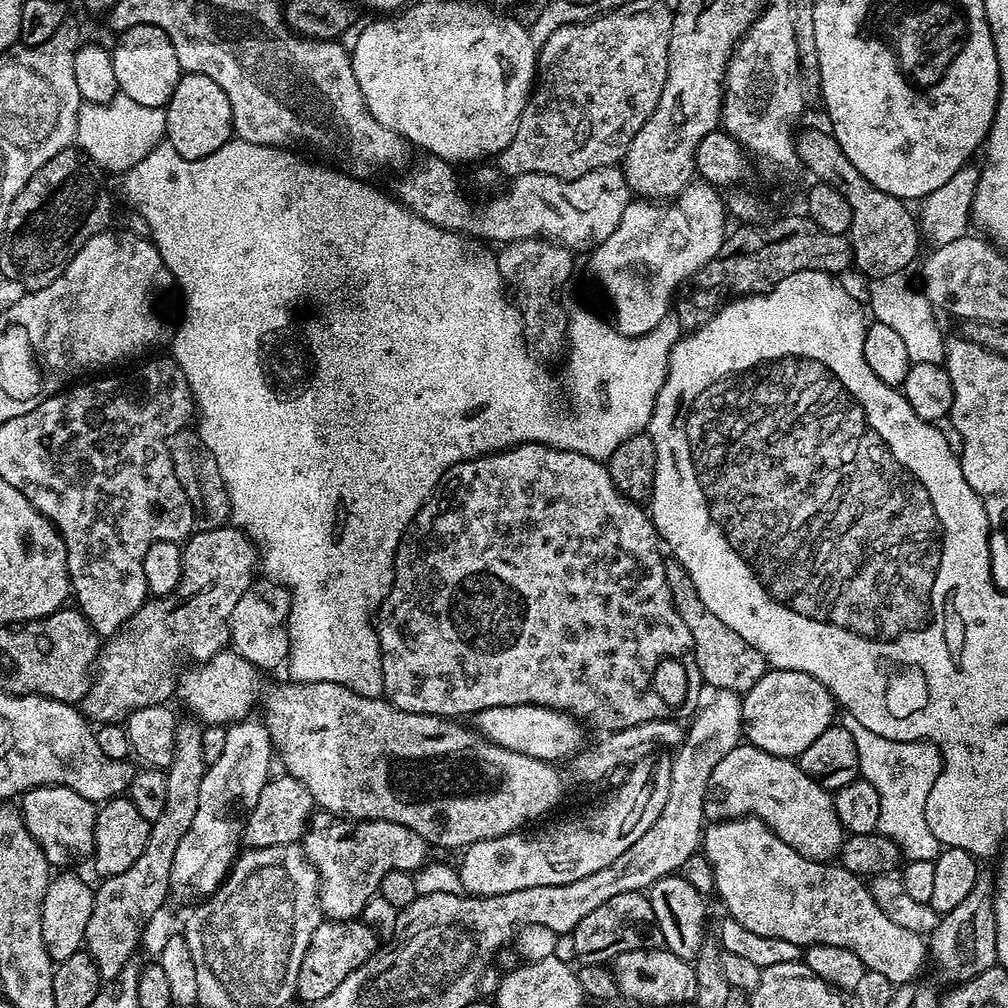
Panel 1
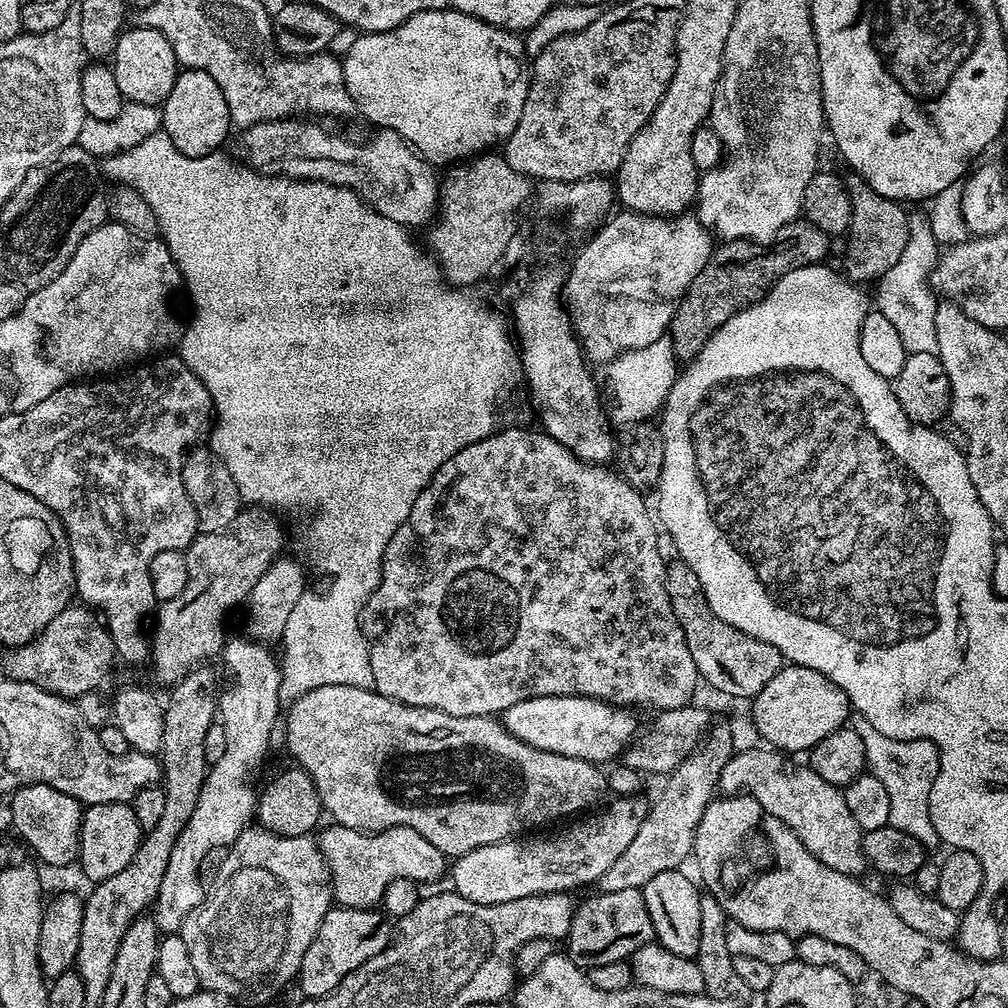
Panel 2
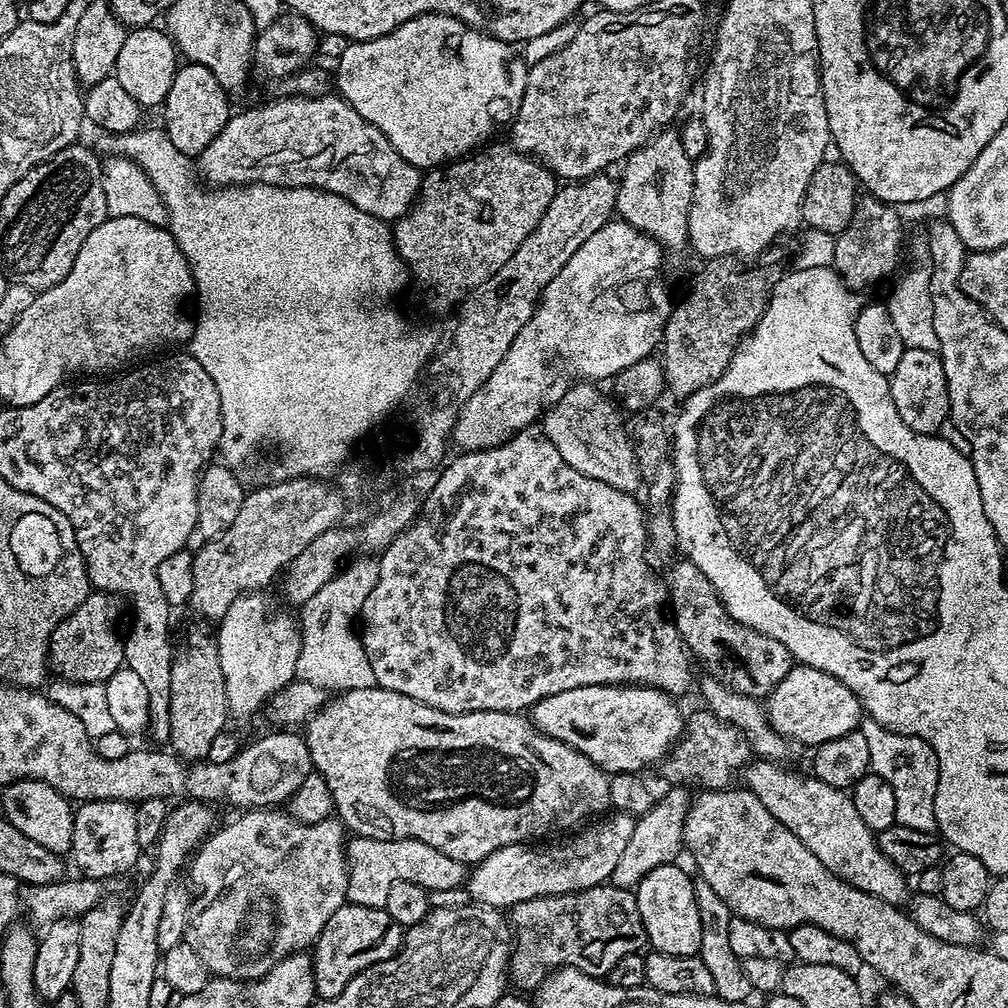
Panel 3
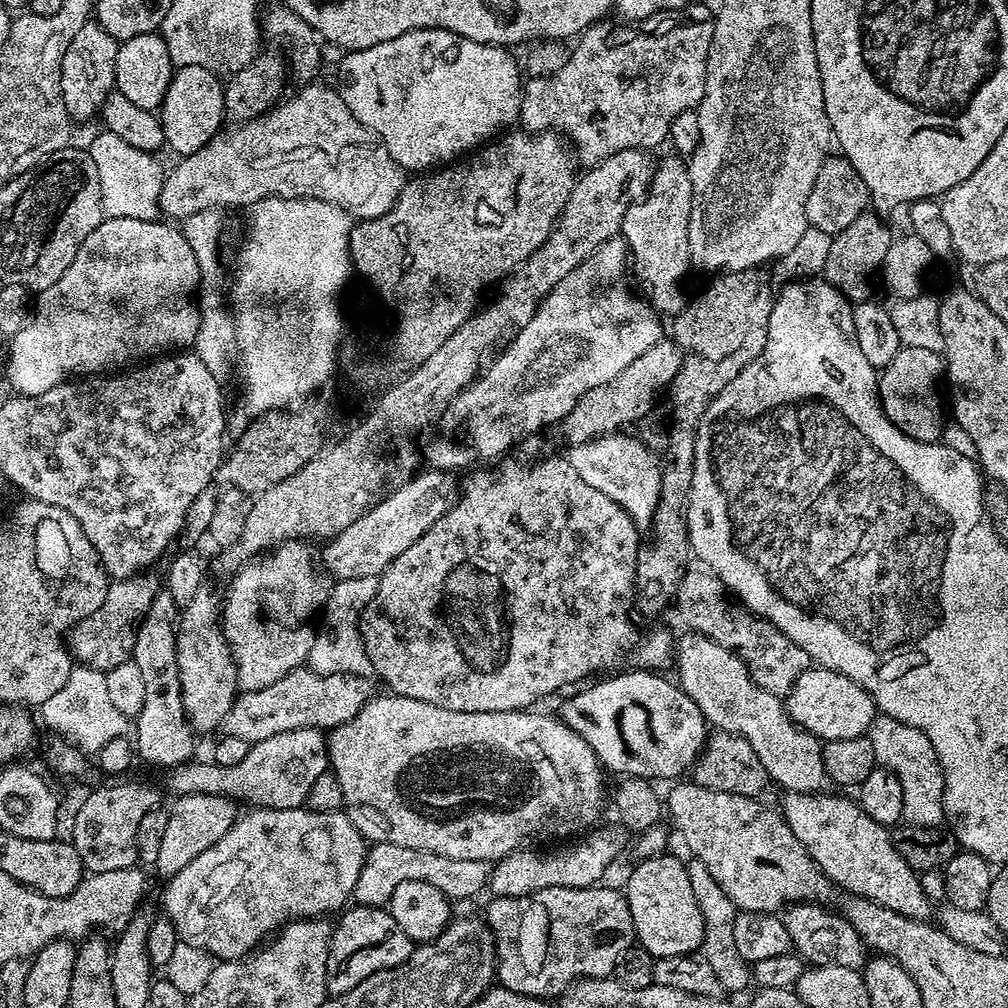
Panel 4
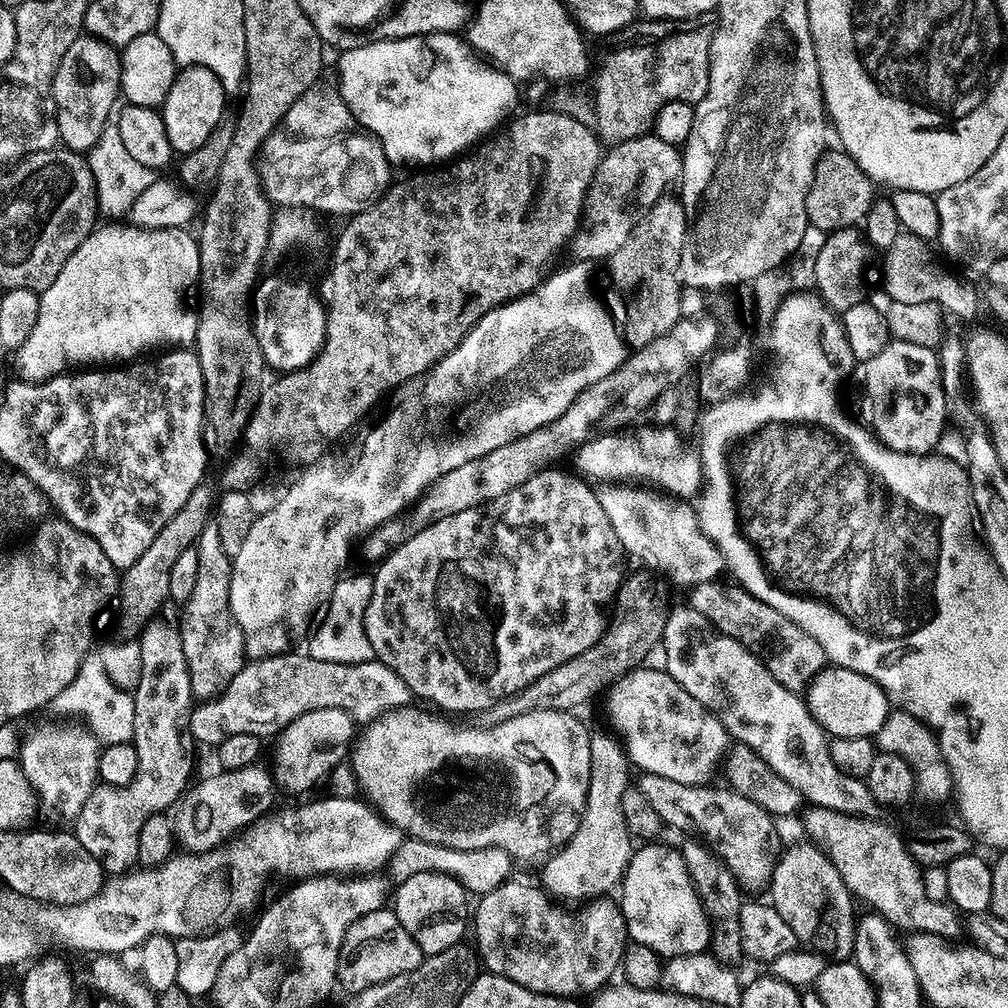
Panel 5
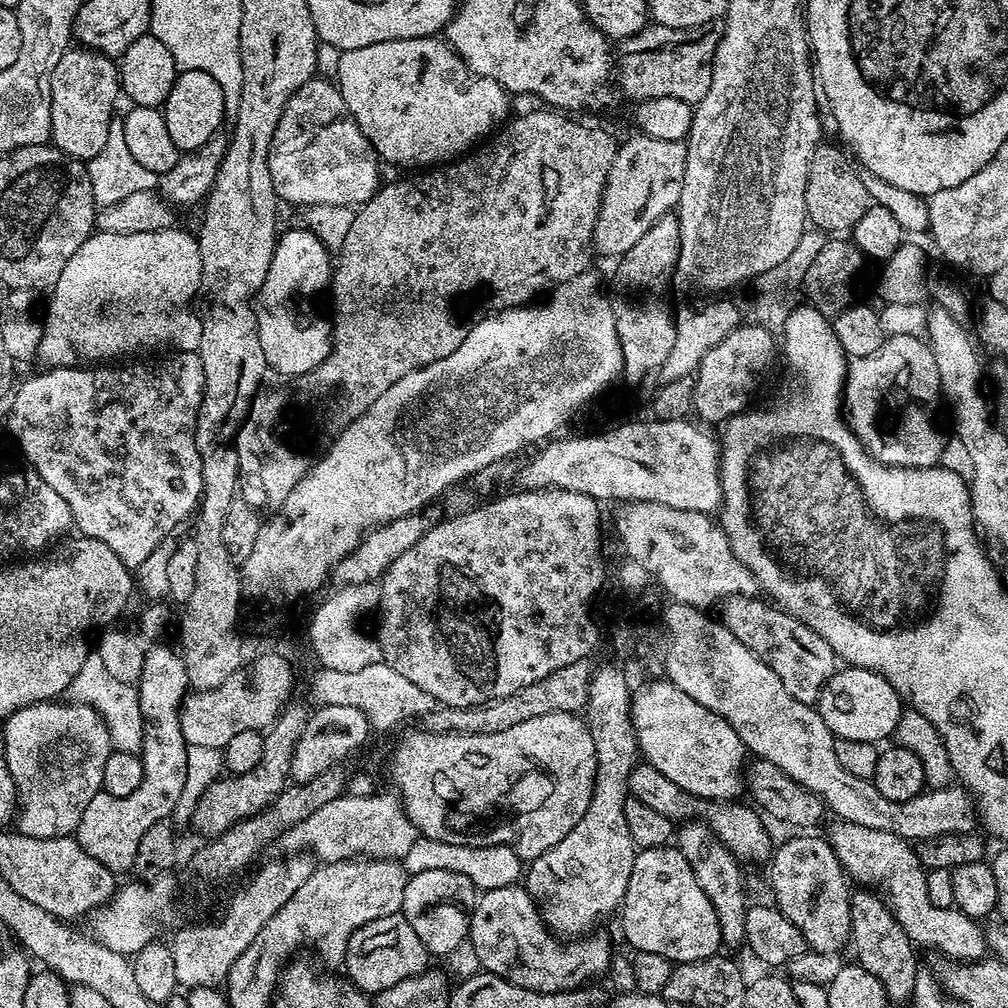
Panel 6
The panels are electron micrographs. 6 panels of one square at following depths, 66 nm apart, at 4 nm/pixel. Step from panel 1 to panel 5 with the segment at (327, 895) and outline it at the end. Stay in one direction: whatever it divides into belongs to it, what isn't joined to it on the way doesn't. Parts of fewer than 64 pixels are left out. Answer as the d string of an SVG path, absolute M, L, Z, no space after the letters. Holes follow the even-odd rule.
M411 838L401 839L400 847L396 849L386 864L386 871L393 876L393 881L399 882L414 874L430 874L437 872L454 878L473 897L479 898L490 894L498 886L502 886L513 875L514 861L509 852L497 848L486 850L454 850L450 846L438 846L430 842L422 842Z

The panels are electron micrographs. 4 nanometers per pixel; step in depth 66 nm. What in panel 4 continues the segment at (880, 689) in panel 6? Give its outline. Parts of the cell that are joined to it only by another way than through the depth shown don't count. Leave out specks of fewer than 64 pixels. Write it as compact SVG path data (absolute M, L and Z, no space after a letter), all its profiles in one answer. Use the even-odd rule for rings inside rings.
M809 667L808 671L798 678L794 692L795 695L804 696L800 708L804 711L805 718L809 720L807 721L809 725L828 724L828 728L818 732L819 739L824 742L865 735L878 715L875 702L866 690L862 690L862 686L858 686L842 673L832 672L828 668Z

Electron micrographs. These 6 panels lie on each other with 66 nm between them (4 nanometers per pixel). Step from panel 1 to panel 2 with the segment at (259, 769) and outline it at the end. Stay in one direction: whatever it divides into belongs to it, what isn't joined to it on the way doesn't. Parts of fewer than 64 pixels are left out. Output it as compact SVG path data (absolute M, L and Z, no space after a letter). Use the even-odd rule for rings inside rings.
M229 639L222 649L222 661L232 679L228 689L218 696L218 720L226 730L226 751L216 764L209 767L204 777L198 806L194 806L194 814L190 814L190 822L186 822L182 834L178 834L174 850L170 850L170 862L166 862L166 874L162 874L162 886L156 895L154 919L157 928L164 934L179 933L190 910L204 901L206 887L200 877L204 859L219 848L231 846L253 823L258 812L258 788L252 785L252 775L268 752L268 743L276 728L276 715L282 705L281 661L267 643L241 639Z

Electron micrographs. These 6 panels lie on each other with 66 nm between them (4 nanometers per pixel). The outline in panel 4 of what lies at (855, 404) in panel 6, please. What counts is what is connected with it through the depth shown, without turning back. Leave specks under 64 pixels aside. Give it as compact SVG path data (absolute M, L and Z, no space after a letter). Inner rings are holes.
M901 347L894 362L879 373L880 405L890 422L894 422L894 426L898 426L898 430L902 430L911 440L930 444L941 439L946 400L940 397L940 380L942 384L945 376L946 365L941 353L907 347Z

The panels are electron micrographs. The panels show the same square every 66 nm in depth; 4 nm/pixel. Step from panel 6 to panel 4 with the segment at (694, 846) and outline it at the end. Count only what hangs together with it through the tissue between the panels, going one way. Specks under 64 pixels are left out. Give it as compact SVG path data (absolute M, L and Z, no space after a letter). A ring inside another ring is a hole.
M692 858L687 861L688 873L690 874L690 887L694 890L694 902L698 902L698 910L702 910L702 942L699 951L710 962L714 975L718 977L718 982L724 987L725 993L744 992L753 983L752 970L748 961L738 954L736 940L734 939L734 918L738 911L735 902L714 882L714 874L702 866L702 862Z

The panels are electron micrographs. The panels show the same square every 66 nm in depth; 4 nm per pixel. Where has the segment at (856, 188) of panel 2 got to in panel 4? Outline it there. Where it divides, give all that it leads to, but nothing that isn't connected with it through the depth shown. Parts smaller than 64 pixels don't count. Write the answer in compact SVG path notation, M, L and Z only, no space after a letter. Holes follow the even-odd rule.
M869 210L863 212L846 230L832 237L830 254L822 271L823 279L834 285L849 302L863 302L873 295L872 275L879 273L886 258L886 252L894 239L894 232L887 228L880 216Z

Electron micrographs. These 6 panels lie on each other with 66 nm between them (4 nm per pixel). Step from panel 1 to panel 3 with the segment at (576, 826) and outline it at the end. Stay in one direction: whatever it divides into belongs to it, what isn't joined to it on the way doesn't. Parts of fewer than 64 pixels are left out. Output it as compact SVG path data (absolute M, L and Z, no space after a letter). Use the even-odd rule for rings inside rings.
M613 811L611 815L593 824L585 823L577 836L561 844L544 844L539 848L536 845L539 843L525 842L494 850L494 854L467 873L466 889L472 895L469 897L478 904L508 910L518 902L539 896L565 896L568 892L581 892L611 881L614 866L618 866L618 857L626 851L637 821L637 817L627 812Z

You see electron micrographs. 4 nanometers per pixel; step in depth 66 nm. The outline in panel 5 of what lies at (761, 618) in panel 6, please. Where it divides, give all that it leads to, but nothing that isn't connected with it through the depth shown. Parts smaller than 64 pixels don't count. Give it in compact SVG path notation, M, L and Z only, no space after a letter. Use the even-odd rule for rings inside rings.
M707 580L704 584L695 585L690 592L690 607L702 614L702 618L706 618L717 632L737 640L744 648L749 648L786 690L803 693L812 679L826 666L824 651L818 646L818 642L814 642L814 638L810 638L797 624L778 614L778 610L751 596L739 584L720 583Z

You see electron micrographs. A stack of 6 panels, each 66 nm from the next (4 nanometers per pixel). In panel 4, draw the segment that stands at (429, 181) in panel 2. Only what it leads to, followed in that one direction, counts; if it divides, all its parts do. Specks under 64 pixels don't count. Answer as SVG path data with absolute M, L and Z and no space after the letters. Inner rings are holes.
M305 83L301 92L294 93L289 100L281 99L263 116L237 123L229 132L221 131L202 150L179 157L175 161L177 164L167 169L159 211L165 217L173 216L168 217L173 221L182 222L190 214L223 209L223 204L249 206L256 200L280 196L282 199L321 199L334 203L357 221L373 220L386 214L402 194L405 169L390 158L390 150L386 150L380 137L354 118L339 91L320 83Z

